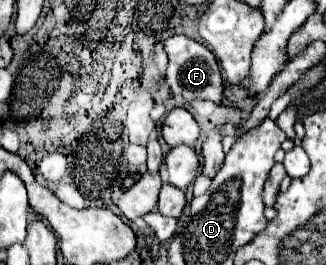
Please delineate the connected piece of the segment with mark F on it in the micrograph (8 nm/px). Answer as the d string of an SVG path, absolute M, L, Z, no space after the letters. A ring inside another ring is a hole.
M172 35L166 41L166 53L168 53L166 81L168 81L174 97L182 97L184 101L194 101L194 99L210 99L214 103L222 101L224 79L222 79L214 53L206 45L194 41L186 35Z

